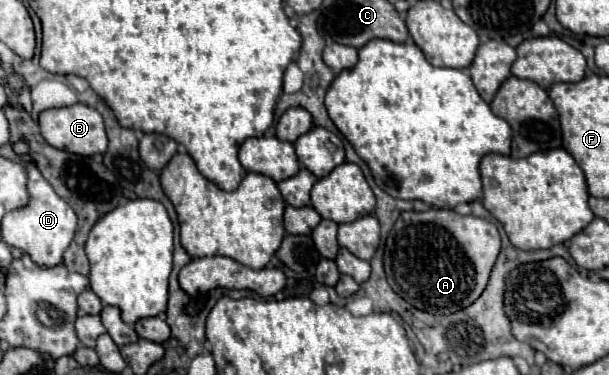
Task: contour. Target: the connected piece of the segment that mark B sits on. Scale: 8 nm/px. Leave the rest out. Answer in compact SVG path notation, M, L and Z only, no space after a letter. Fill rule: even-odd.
M73 104L73 106L63 106L63 108L49 108L39 114L39 128L41 136L51 144L57 146L59 150L69 150L73 154L103 154L107 146L107 134L103 126L101 114L87 106L87 104Z

